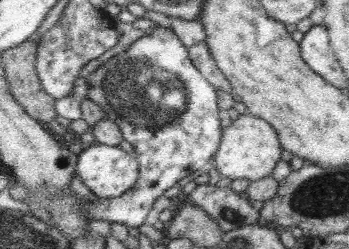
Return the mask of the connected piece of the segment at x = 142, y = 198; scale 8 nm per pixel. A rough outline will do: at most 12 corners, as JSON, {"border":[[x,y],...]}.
{"border":[[159,24],[90,72],[87,98],[134,147],[90,220],[138,228],[212,163],[216,88]]}

